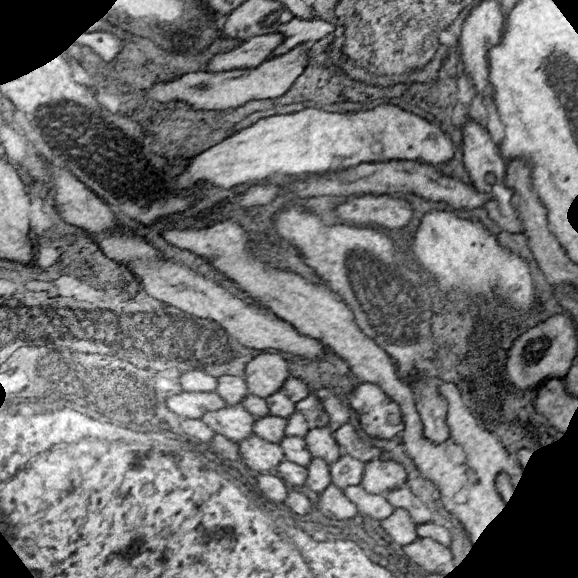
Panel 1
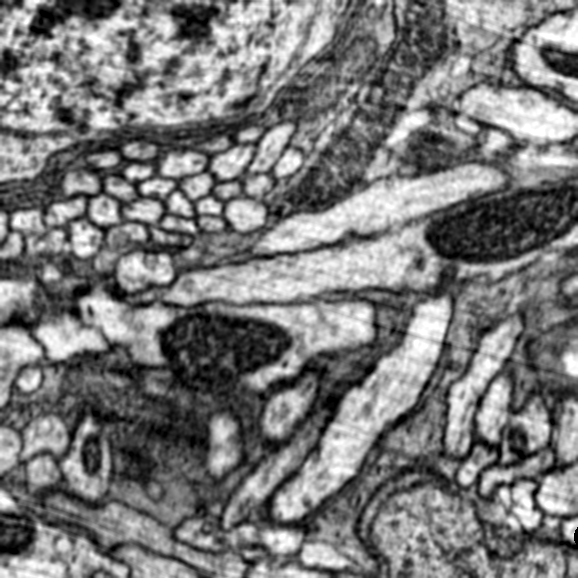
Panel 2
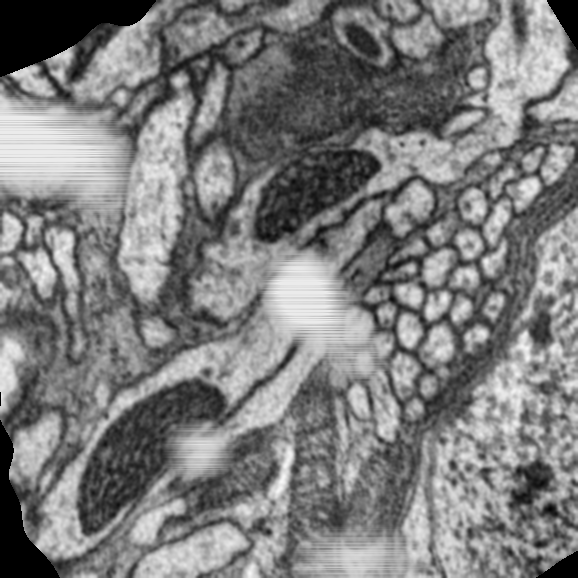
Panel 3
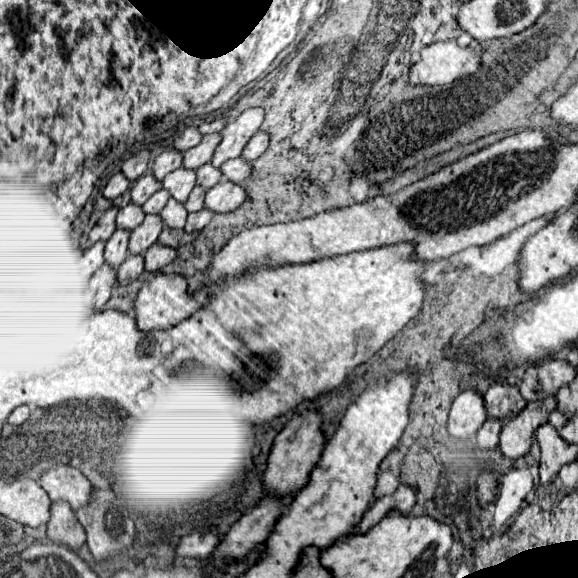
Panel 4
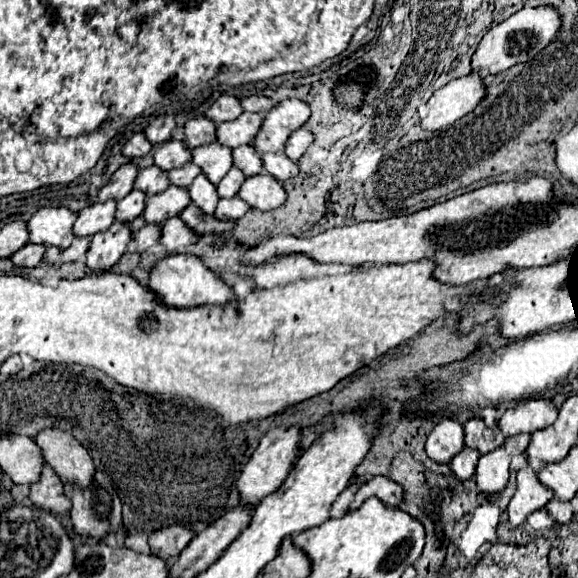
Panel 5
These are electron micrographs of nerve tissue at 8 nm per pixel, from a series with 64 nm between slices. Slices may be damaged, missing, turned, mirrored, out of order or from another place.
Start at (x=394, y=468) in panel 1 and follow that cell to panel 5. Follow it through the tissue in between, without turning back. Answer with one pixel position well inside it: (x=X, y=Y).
(x=108, y=246)

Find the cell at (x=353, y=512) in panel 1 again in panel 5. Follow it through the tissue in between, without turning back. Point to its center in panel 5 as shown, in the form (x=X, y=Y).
(x=121, y=186)

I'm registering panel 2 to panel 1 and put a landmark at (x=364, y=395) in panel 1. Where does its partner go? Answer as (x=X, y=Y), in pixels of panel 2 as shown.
(x=159, y=270)

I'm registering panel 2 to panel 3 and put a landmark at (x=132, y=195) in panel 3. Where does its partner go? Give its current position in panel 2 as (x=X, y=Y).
(x=359, y=451)

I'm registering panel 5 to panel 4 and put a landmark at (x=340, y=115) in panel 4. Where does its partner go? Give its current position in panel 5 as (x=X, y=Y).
(x=371, y=143)

